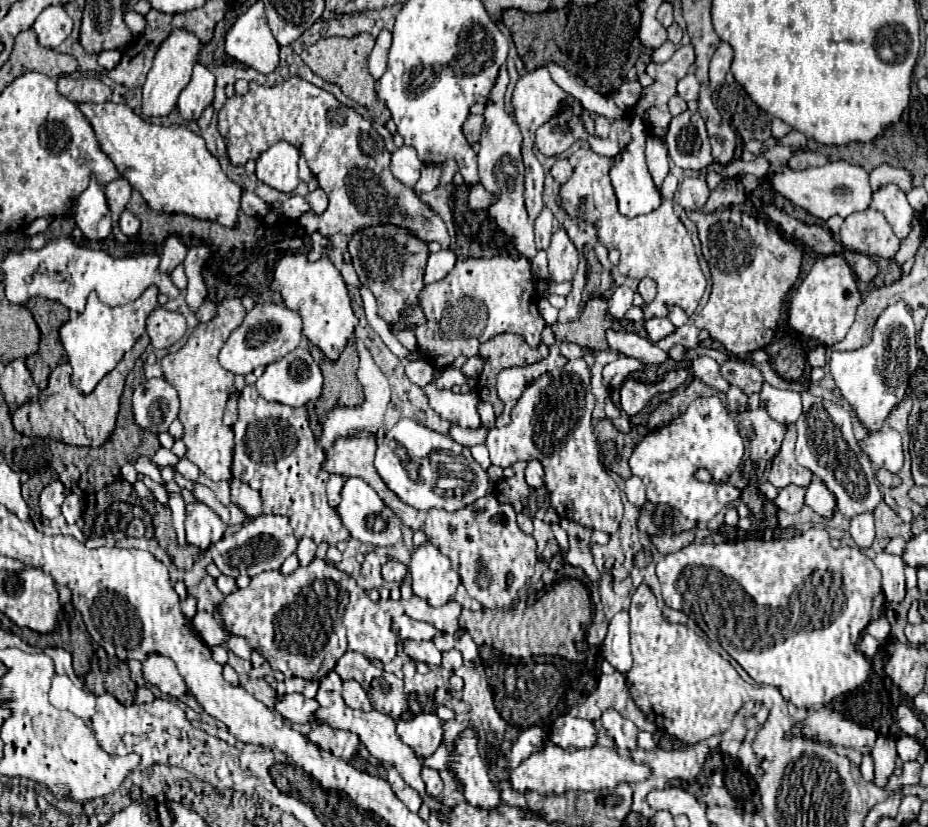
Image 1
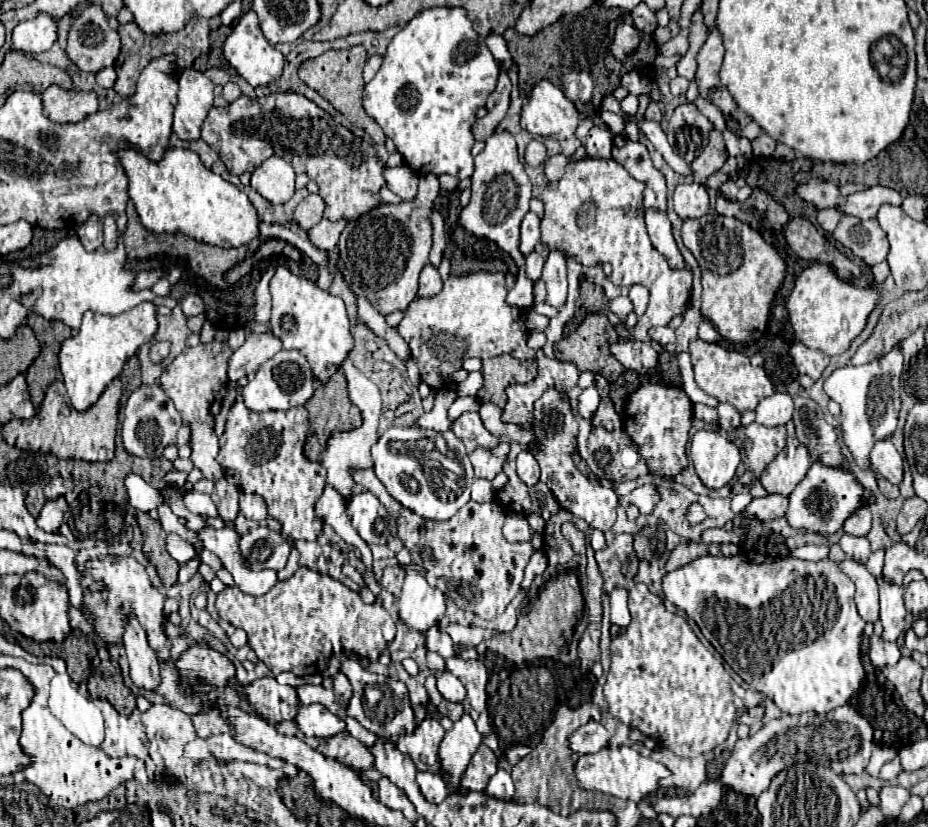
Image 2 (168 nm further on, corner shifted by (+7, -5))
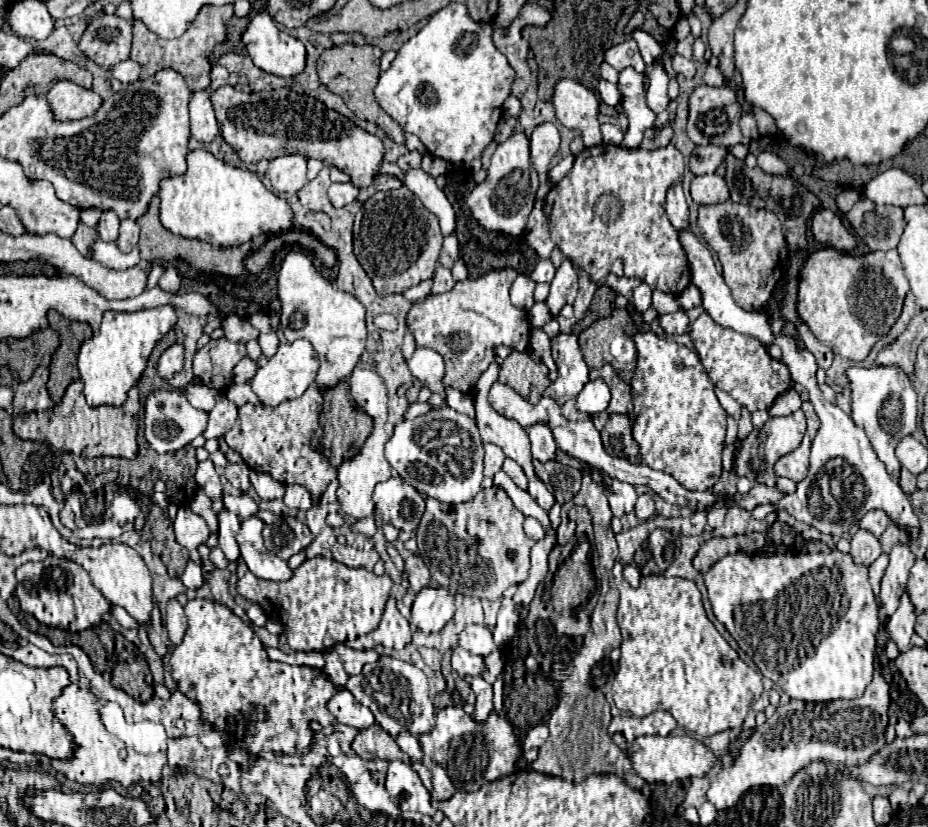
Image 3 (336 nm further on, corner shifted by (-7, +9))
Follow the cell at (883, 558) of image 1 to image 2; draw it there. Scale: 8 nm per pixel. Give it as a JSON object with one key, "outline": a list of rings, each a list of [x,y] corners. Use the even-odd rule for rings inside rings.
{"outline":[[[884,576],[876,578],[880,588],[880,622],[884,626],[882,638],[894,642],[904,632],[906,608],[902,602],[902,586],[886,582]]]}

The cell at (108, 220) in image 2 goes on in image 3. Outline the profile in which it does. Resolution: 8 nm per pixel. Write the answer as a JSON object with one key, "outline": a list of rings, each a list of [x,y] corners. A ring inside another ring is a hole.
{"outline":[[[122,220],[120,224],[120,236],[116,240],[118,248],[122,252],[130,252],[136,244],[138,244],[138,236],[140,236],[140,228],[134,220]]]}

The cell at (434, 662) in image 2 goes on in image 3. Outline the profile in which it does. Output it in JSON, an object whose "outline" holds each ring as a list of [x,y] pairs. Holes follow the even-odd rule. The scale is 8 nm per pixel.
{"outline":[[[456,646],[454,652],[452,652],[452,668],[460,676],[482,676],[486,664],[484,664],[482,656],[472,656],[464,648]]]}

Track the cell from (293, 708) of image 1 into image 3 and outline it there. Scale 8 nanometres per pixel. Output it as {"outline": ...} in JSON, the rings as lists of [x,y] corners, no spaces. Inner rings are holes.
{"outline":[[[342,688],[330,702],[328,702],[328,710],[336,716],[336,720],[340,724],[346,726],[354,726],[358,730],[370,728],[376,720],[372,716],[372,712],[368,708],[364,708],[360,702],[354,700],[354,696]]]}

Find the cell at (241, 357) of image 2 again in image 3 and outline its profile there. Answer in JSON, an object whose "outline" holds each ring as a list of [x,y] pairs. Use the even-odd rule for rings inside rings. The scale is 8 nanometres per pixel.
{"outline":[[[242,358],[236,368],[234,368],[234,382],[236,384],[246,384],[246,382],[252,382],[252,376],[256,374],[256,362],[250,360],[250,358]]]}

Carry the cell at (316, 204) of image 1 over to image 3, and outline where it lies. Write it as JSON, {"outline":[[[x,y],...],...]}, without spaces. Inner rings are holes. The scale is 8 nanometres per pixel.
{"outline":[[[348,182],[348,184],[332,184],[330,190],[328,190],[328,196],[330,196],[330,200],[332,200],[332,204],[336,208],[342,208],[344,204],[352,202],[358,196],[358,192],[360,192],[360,188],[356,188],[352,182]]]}

